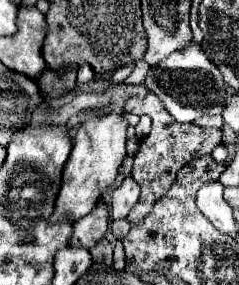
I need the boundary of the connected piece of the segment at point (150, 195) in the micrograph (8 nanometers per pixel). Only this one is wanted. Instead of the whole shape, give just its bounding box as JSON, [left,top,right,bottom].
[127,105,223,223]

